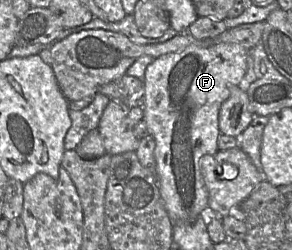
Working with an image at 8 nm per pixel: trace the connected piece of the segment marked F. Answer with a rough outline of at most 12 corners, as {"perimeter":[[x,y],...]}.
{"perimeter":[[209,43],[145,70],[143,119],[173,223],[208,208],[200,159],[244,47]]}

